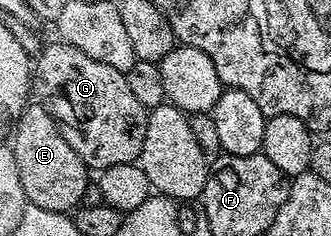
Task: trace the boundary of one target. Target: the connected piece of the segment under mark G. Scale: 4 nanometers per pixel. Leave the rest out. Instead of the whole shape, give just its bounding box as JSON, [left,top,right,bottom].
[34,39,148,171]

